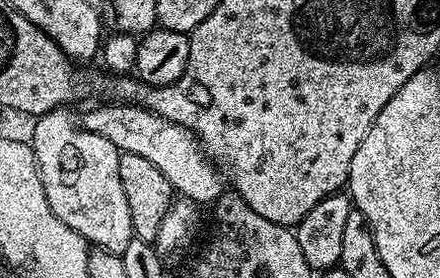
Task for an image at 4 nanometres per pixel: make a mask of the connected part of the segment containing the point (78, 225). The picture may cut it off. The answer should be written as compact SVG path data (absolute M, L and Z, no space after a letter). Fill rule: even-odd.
M38 130L32 139L34 159L38 161L38 173L42 175L44 192L52 212L68 228L72 228L81 238L86 239L91 247L107 250L122 255L124 248L134 238L132 212L128 212L128 200L124 196L124 184L120 184L120 153L111 141L94 132L77 132L78 134L49 134Z

